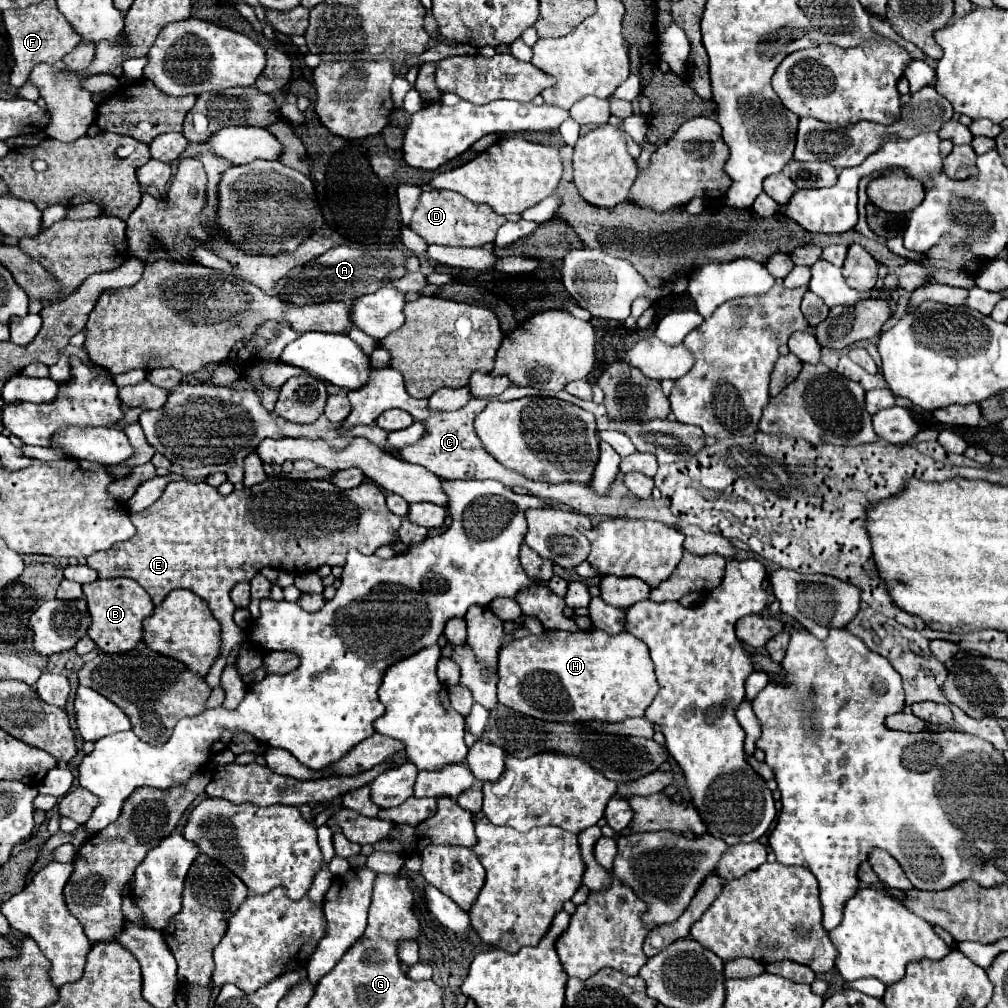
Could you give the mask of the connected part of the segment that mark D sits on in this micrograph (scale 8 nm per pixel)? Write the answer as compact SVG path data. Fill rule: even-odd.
M432 189L432 191L424 191L420 195L410 227L426 243L452 245L452 247L482 247L482 245L494 241L498 227L504 223L506 223L506 217L498 215L490 205L472 203L454 191Z

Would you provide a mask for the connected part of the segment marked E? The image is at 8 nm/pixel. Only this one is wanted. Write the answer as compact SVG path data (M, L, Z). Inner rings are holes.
M268 479L254 485L252 489L232 491L226 497L222 497L206 481L176 481L168 483L162 497L154 501L148 509L140 513L130 513L130 519L134 521L136 535L128 541L112 545L112 549L90 555L86 559L86 565L96 569L100 579L128 577L138 581L140 587L144 587L146 593L152 597L154 605L160 605L166 595L178 587L190 589L192 593L202 597L222 627L222 651L206 675L208 687L220 685L220 673L226 667L230 653L244 643L244 629L240 629L232 619L236 607L230 599L230 589L236 583L250 581L254 573L258 573L262 567L296 573L316 571L322 565L344 565L346 553L350 549L346 537L362 537L362 553L372 555L378 547L398 541L398 529L404 521L400 515L388 511L384 493L374 483L362 483L354 489L340 489L332 485L332 481L310 479Z

